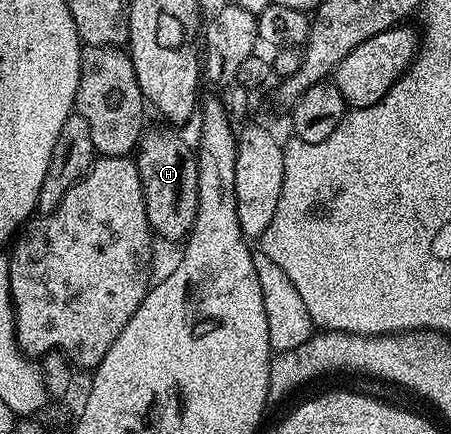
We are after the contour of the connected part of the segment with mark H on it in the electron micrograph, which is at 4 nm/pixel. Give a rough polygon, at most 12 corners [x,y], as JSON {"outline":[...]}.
{"outline":[[147,131],[136,152],[149,227],[183,241],[197,216],[195,153]]}

